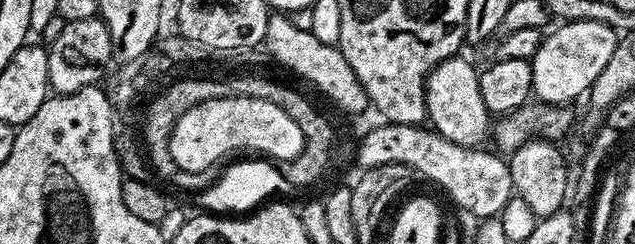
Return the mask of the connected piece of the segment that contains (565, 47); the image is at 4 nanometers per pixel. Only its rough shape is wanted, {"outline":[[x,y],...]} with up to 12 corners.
{"outline":[[582,20],[545,33],[532,93],[552,106],[583,99],[617,31]]}

